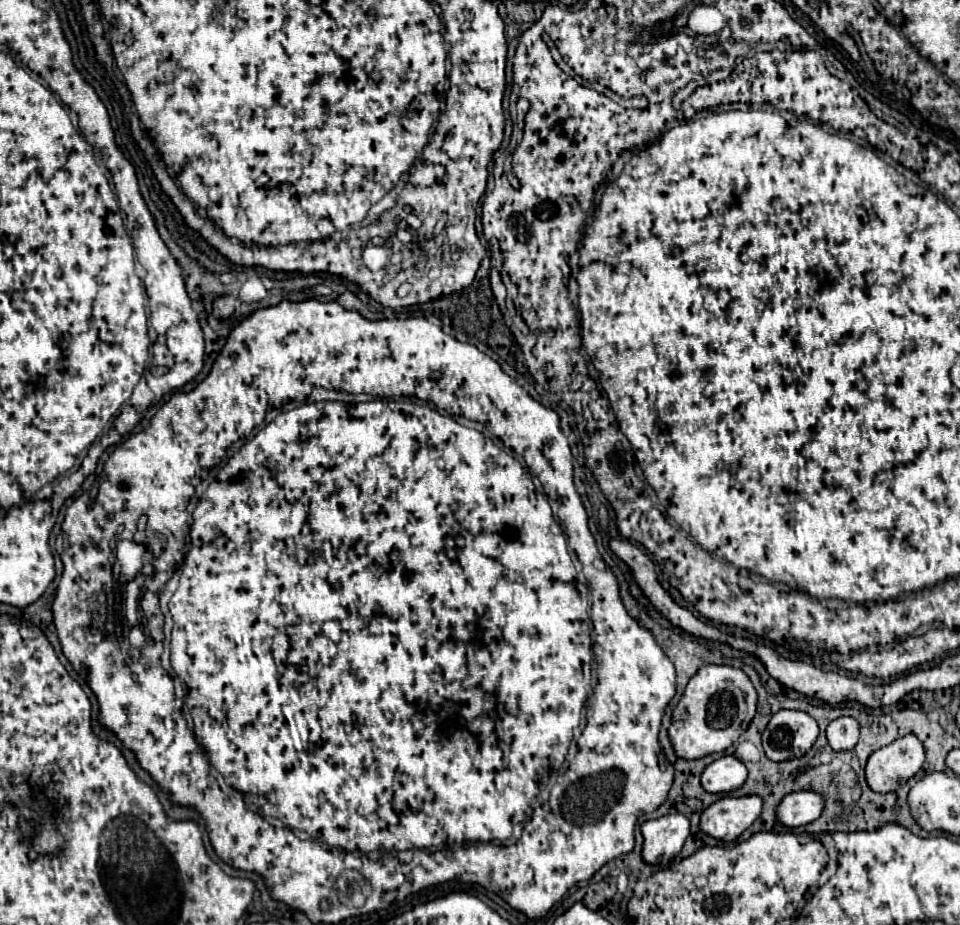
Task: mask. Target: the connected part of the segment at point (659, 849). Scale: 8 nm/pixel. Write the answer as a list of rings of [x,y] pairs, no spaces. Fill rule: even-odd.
[[[666,814],[642,824],[642,860],[654,866],[666,866],[690,836],[690,822],[682,814]]]

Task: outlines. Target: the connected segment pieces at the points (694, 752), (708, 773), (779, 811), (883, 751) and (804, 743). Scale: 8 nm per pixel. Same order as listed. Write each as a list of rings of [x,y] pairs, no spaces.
[[[714,664],[702,666],[690,678],[680,702],[672,710],[672,724],[668,728],[668,736],[670,736],[670,742],[674,746],[674,754],[678,758],[684,758],[684,760],[698,760],[698,758],[704,758],[708,754],[720,754],[720,752],[728,750],[740,738],[740,734],[748,728],[750,720],[754,718],[756,700],[758,700],[756,690],[742,670],[732,668],[732,666],[714,666]]]
[[[722,756],[706,766],[702,772],[702,788],[714,794],[738,790],[748,776],[746,766],[734,756]]]
[[[792,792],[782,798],[776,808],[776,820],[786,828],[806,826],[822,812],[822,798],[814,792]]]
[[[908,734],[870,754],[866,764],[866,782],[874,792],[896,792],[924,764],[922,742]]]
[[[780,710],[762,732],[762,746],[770,760],[802,758],[818,738],[818,724],[800,710]]]

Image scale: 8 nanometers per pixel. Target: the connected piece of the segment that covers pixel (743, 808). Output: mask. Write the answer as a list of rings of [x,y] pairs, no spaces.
[[[758,796],[720,798],[702,812],[700,832],[716,840],[734,842],[760,816],[760,810],[762,800]]]

